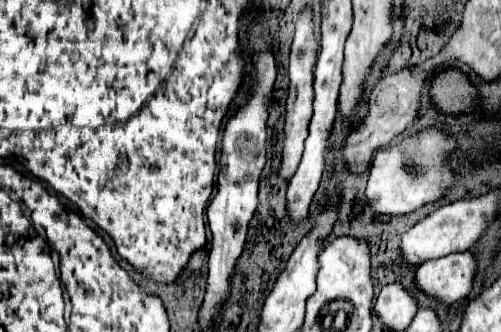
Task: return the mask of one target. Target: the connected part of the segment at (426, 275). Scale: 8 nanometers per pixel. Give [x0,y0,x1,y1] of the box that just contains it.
[414,251,478,305]

